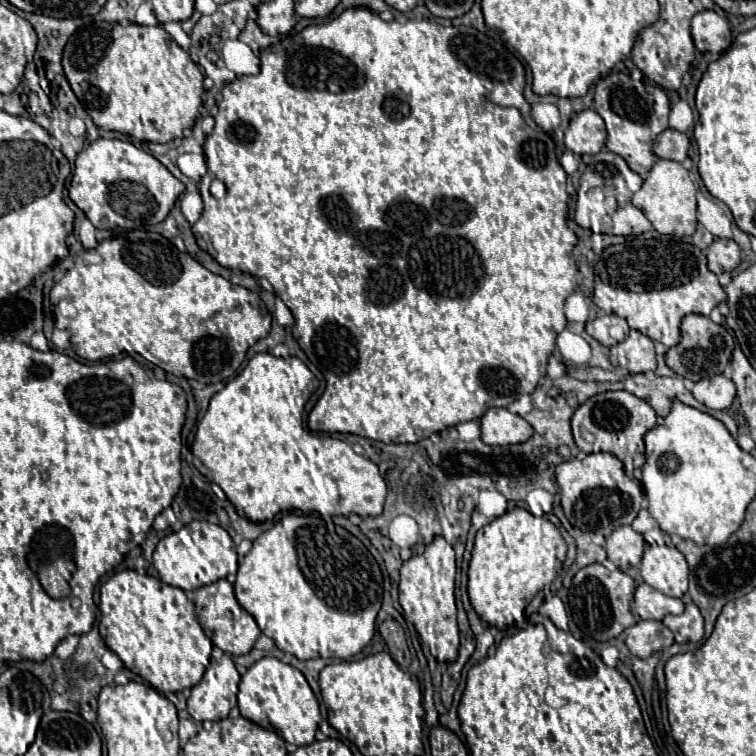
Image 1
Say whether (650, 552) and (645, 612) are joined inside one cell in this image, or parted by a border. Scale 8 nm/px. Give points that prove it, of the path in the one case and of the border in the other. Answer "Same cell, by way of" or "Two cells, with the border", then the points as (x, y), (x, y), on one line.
Two cells, with the border (640, 581), (647, 583), (653, 589), (657, 589), (657, 591), (661, 591), (661, 593), (669, 597), (680, 599)

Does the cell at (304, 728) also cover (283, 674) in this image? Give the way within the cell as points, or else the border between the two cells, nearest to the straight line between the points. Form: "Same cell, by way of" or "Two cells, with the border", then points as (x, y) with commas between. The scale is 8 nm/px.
Same cell, by way of (291, 703), (288, 688)

